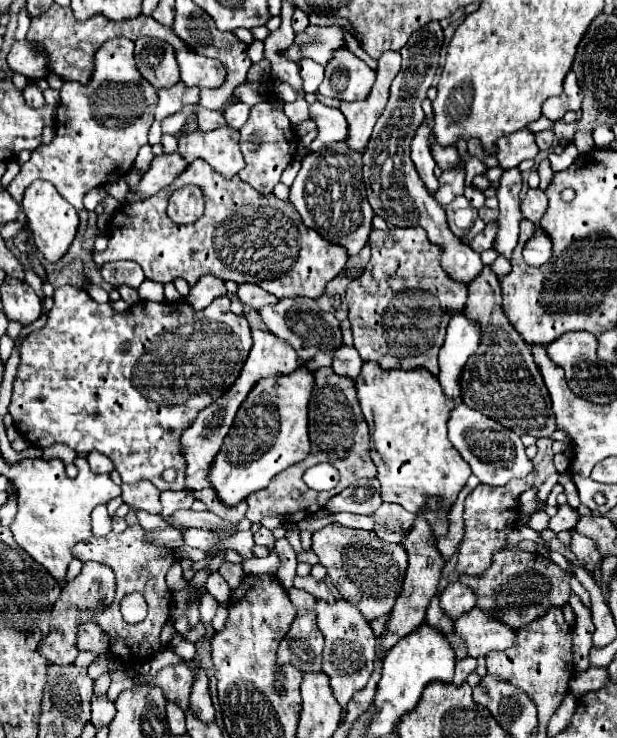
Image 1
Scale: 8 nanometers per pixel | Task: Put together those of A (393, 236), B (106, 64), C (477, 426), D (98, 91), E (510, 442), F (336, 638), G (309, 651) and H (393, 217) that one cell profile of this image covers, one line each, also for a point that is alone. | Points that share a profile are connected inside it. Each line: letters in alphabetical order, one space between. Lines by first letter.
A
B D
C E
F
G
H

